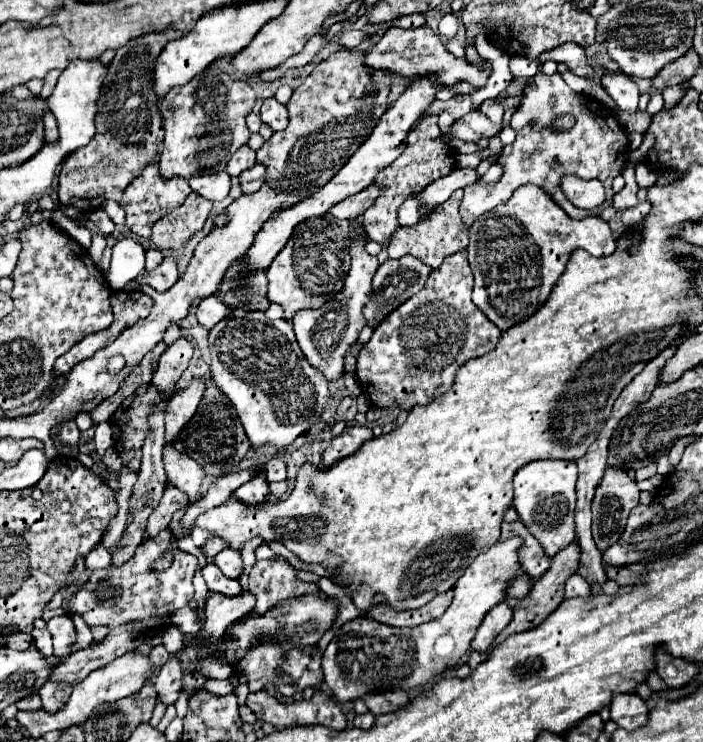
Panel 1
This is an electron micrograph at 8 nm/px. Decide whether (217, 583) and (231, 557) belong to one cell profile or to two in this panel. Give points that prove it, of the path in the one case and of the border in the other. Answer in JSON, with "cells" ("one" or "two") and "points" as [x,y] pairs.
{"cells":"two","points":[[213,561],[215,562],[215,565],[218,567],[218,570],[221,570],[222,574],[225,575],[225,577],[230,577],[231,579],[239,579]]}

